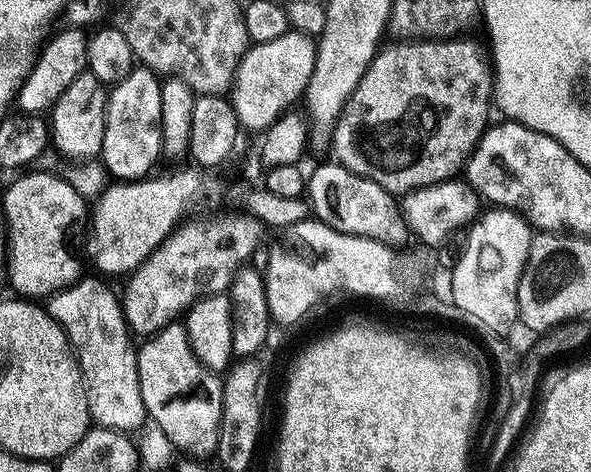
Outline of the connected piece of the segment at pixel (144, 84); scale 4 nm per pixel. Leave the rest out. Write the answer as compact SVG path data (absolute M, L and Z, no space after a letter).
M139 65L125 80L110 88L101 163L112 180L138 181L148 178L160 159L161 81L150 69Z

